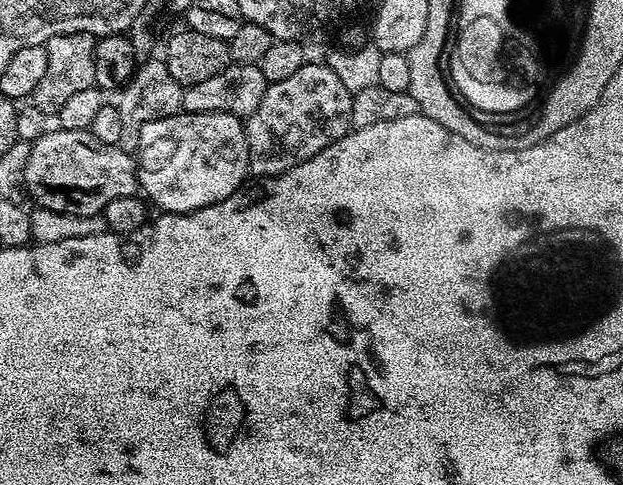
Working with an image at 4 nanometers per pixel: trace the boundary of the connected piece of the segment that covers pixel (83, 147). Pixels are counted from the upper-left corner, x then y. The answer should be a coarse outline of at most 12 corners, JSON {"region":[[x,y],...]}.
{"region":[[88,129],[31,144],[28,196],[96,217],[138,192],[132,152]]}

